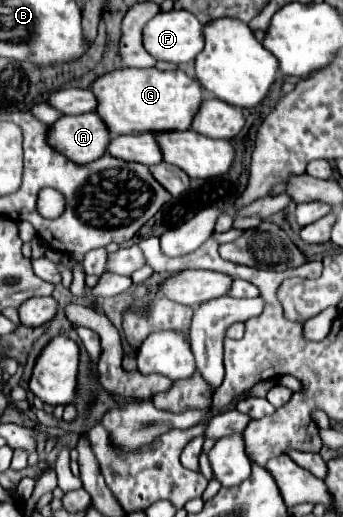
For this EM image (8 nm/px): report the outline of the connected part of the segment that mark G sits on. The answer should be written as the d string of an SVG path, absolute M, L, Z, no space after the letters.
M112 70L108 74L98 76L90 84L90 90L94 92L94 96L98 96L96 114L102 116L102 122L106 124L106 128L110 128L110 136L188 130L202 102L202 86L196 78L190 78L182 70Z

